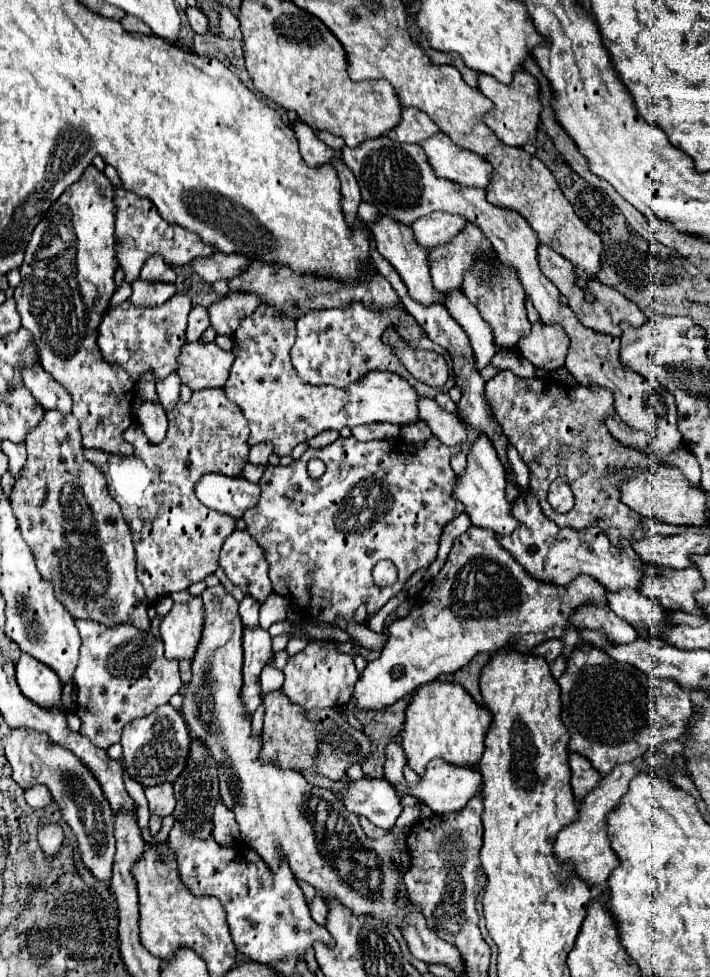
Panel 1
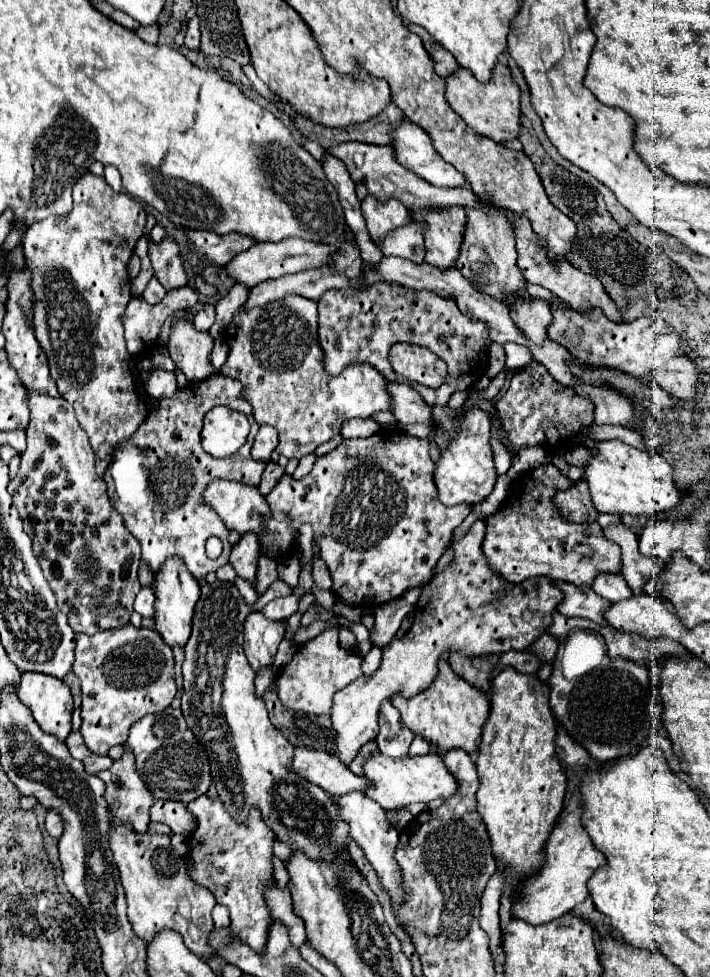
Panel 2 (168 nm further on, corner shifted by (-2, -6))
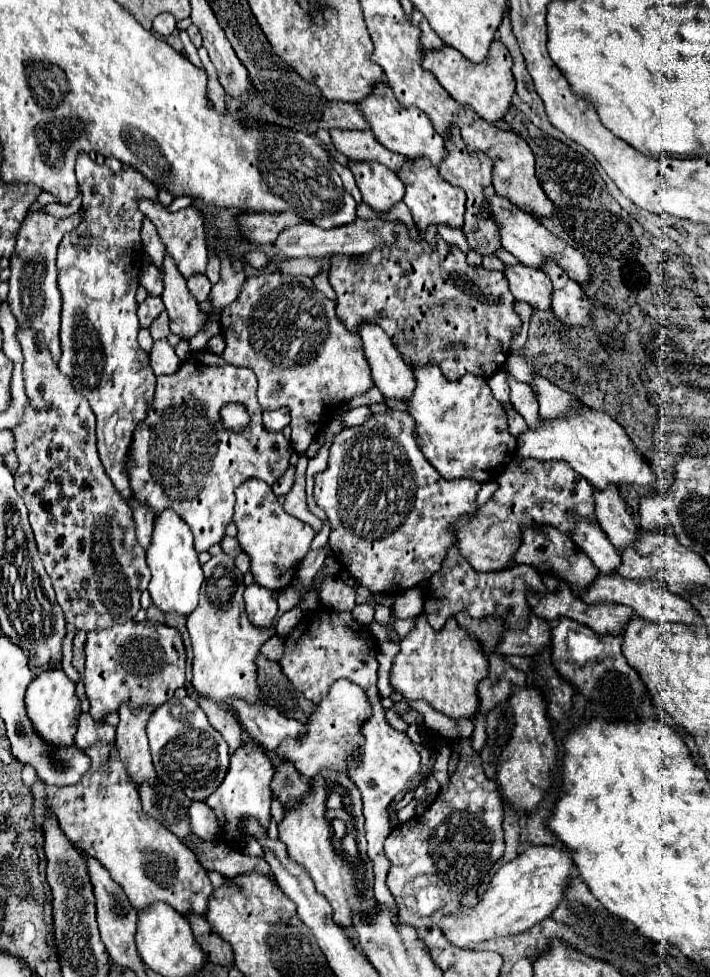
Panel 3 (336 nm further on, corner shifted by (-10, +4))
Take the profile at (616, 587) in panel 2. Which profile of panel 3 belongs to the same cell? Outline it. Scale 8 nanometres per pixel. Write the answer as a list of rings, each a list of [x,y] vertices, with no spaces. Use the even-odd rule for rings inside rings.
[[[578,521],[578,529],[574,529],[574,543],[592,559],[600,573],[616,573],[620,555],[598,525],[590,525],[590,521]]]

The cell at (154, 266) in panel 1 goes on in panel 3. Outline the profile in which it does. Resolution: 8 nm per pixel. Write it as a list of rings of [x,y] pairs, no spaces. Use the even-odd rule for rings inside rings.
[[[196,207],[180,213],[144,213],[156,225],[162,243],[174,257],[178,271],[188,279],[206,271],[206,239],[202,215]]]

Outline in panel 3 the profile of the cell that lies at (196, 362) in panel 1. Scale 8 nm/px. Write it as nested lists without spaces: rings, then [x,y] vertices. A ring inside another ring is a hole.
[[[164,253],[162,261],[162,275],[164,275],[164,305],[170,315],[170,331],[180,333],[182,339],[194,337],[208,321],[206,315],[200,313],[196,299],[186,287],[186,279],[178,273],[174,259]]]

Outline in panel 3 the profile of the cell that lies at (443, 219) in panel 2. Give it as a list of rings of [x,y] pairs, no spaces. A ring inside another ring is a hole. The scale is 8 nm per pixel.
[[[410,159],[410,165],[406,165],[406,169],[400,169],[396,175],[402,179],[402,183],[406,187],[404,203],[410,207],[414,223],[418,225],[418,229],[424,231],[430,223],[434,223],[434,225],[446,223],[446,225],[452,225],[452,227],[462,227],[466,195],[462,193],[462,189],[452,187],[450,183],[446,183],[438,175],[438,169],[434,165],[430,165],[430,161]]]

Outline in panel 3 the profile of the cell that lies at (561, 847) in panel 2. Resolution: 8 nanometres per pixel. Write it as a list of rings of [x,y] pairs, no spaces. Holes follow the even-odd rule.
[[[528,847],[522,855],[496,871],[488,889],[478,899],[478,905],[462,907],[444,917],[438,925],[446,939],[462,949],[486,939],[528,931],[558,907],[558,901],[562,901],[564,889],[570,883],[572,865],[570,851],[564,847]]]

